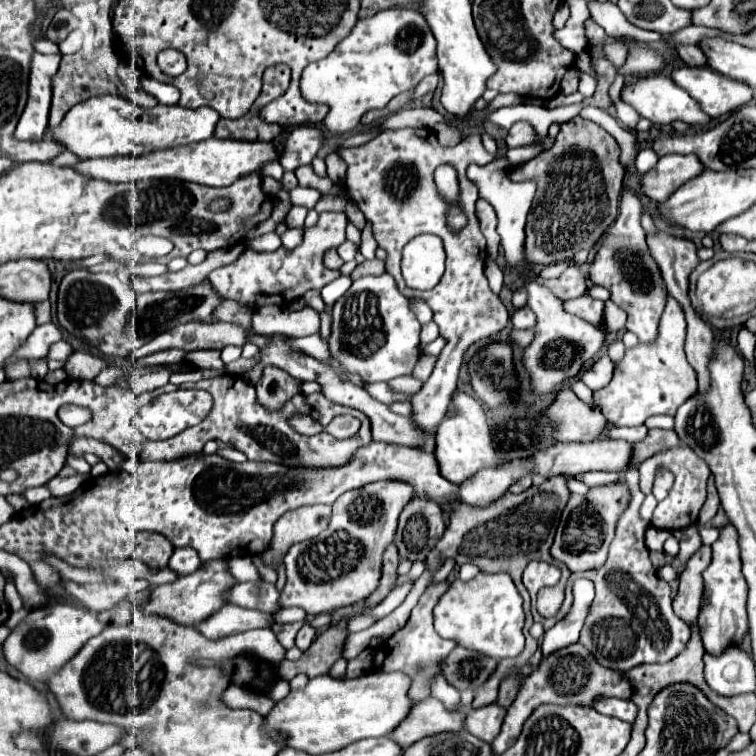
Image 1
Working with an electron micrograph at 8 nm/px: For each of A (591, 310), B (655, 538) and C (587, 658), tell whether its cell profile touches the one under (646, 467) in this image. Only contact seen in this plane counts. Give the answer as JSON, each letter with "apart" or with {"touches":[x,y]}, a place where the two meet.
{"A":"apart","B":{"touches":[661,528]},"C":"apart"}

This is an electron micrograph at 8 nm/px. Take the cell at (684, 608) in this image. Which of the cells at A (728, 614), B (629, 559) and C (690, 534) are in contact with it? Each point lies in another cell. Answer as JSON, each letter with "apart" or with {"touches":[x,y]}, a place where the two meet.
{"A":{"touches":[702,585]},"B":{"touches":[677,614]},"C":{"touches":[692,554]}}

